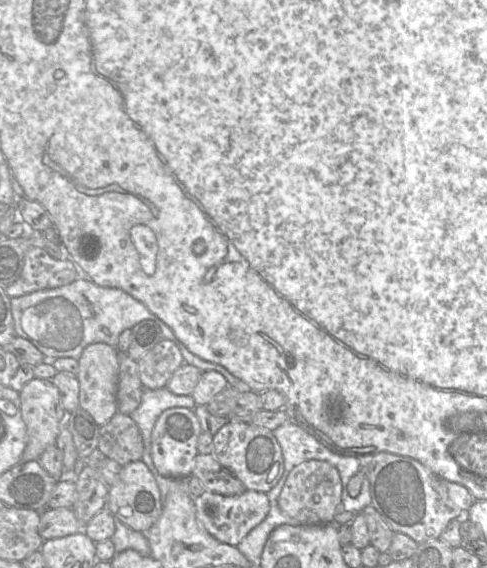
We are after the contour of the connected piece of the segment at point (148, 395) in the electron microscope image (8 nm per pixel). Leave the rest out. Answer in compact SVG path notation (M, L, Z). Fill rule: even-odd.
M166 387L156 390L150 390L150 389L144 389L142 397L141 397L141 403L138 406L138 408L133 411L129 416L135 421L135 423L138 425L143 439L143 454L141 461L145 463L145 465L148 467L150 472L153 474L158 488L160 490L160 499L161 499L161 511L164 507L164 502L167 497L167 493L169 491L169 488L171 487L171 480L175 480L175 478L167 478L162 476L156 469L152 457L151 457L151 435L152 430L154 428L154 425L160 416L160 414L170 408L173 407L185 407L188 409L194 410L196 406L196 403L192 397L192 395L176 395L169 391Z

